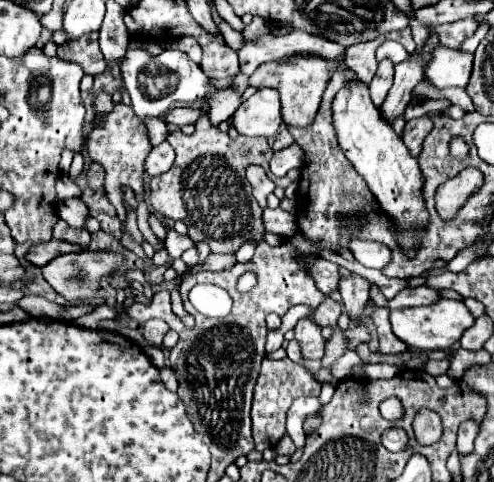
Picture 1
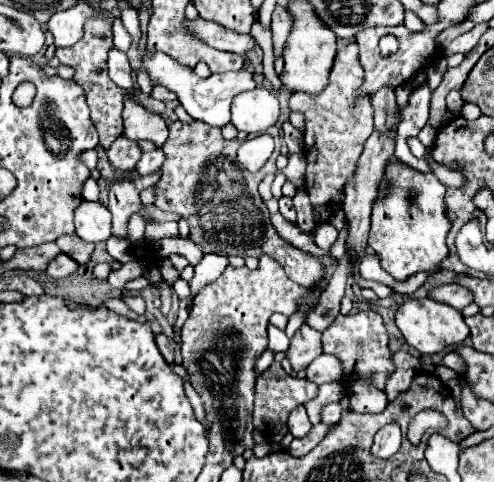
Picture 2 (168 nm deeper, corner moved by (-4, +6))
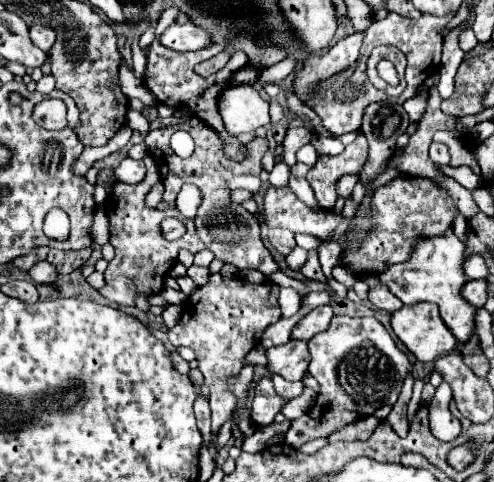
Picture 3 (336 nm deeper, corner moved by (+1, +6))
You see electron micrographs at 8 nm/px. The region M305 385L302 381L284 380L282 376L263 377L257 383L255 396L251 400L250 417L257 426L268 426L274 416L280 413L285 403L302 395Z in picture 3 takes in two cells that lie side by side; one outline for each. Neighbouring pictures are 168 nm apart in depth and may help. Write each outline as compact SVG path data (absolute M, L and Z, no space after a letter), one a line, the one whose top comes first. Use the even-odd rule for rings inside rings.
M272 375L272 383L277 395L281 396L281 399L285 400L285 403L298 398L302 395L305 385L302 381L289 381L284 380L282 376Z
M263 377L257 383L255 396L251 399L250 417L257 426L268 426L274 421L274 416L280 413L280 409L285 405L285 400L281 399L274 390L272 379Z

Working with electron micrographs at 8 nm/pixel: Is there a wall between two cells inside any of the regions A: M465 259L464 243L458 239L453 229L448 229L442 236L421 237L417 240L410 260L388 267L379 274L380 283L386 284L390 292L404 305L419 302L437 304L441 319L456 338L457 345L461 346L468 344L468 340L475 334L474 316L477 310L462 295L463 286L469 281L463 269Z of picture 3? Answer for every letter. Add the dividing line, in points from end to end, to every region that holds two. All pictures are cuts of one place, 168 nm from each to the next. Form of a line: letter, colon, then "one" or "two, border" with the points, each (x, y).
A: one

